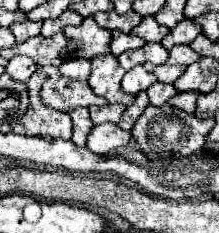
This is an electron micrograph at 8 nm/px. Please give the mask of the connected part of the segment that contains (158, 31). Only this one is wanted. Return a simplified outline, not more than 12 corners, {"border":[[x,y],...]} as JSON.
{"border":[[145,16],[131,30],[145,42],[159,42],[169,28],[157,24],[155,16]]}

